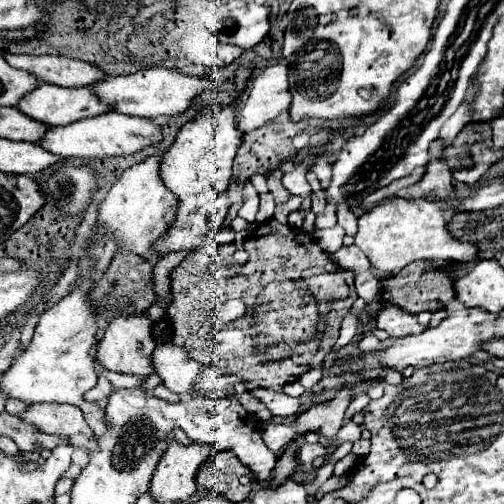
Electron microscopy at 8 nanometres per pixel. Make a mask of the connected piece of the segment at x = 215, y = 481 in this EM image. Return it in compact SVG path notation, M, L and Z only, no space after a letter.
M231 451L209 457L197 471L197 483L225 495L229 501L245 501L255 487L253 473Z

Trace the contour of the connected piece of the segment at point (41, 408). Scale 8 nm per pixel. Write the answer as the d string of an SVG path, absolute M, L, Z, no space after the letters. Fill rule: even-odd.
M33 403L27 411L19 413L27 423L33 423L43 433L75 437L85 435L89 441L95 441L95 433L87 425L81 409L67 403Z

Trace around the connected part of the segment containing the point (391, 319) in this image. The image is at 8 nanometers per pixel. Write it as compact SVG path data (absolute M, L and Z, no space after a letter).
M387 305L387 307L379 309L379 313L377 313L377 327L387 331L391 337L423 333L427 329L427 325L421 325L415 315L403 311L403 309L395 307L395 305Z

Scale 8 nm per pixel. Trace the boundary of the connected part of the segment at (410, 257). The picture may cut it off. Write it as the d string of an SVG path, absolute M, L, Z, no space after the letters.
M385 199L381 201L373 211L365 213L363 217L359 217L359 233L355 235L355 245L367 255L367 259L371 261L371 265L375 269L385 271L389 276L395 276L403 267L407 267L413 261L431 261L431 265L439 271L459 271L465 269L465 265L475 263L477 261L477 249L471 243L461 243L455 241L455 237L451 237L447 223L451 221L451 213L447 217L447 213L439 207L439 203L431 201L431 199Z

